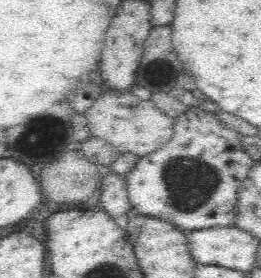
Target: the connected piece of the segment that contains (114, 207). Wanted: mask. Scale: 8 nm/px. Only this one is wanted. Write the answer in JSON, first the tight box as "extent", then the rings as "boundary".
{"extent":[98,173,130,221],"boundary":[[[104,173],[98,189],[101,195],[99,207],[115,220],[123,221],[130,209],[124,177]]]}

